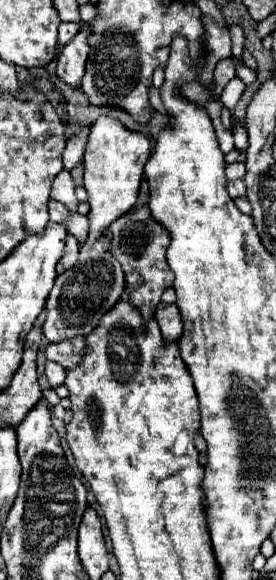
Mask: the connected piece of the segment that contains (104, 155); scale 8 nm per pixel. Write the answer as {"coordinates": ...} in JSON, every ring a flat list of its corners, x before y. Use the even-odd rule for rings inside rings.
{"coordinates":[[101,116,91,128,83,156,83,186,89,194,87,202,91,206,87,214,89,236,87,242,81,246,77,264,55,278,55,286,47,298,47,320,43,324,43,334,49,342,63,342,69,338,91,334,99,326,101,316,119,302,125,290,125,274,109,250,109,224,135,206,149,152,151,142,143,134,129,132,119,122,107,116]]}

